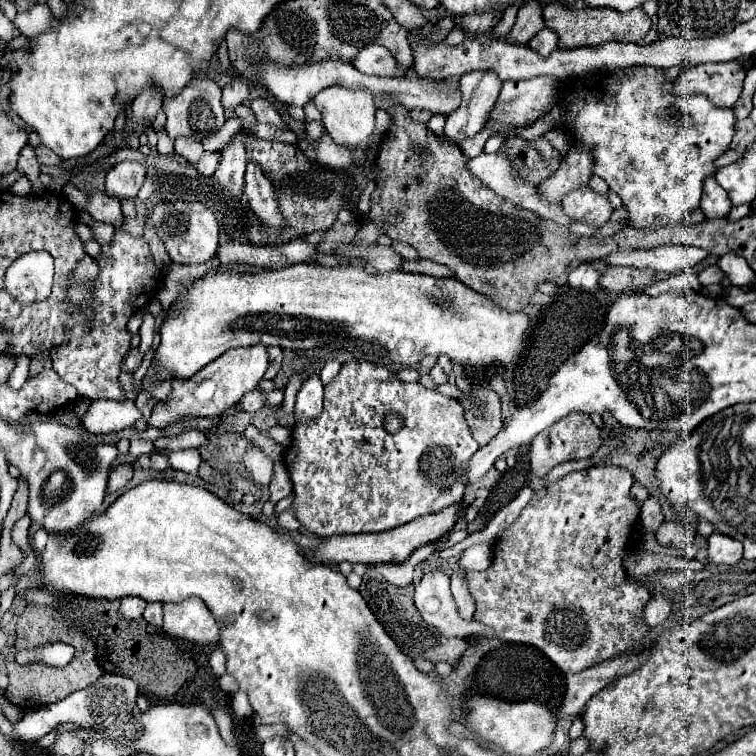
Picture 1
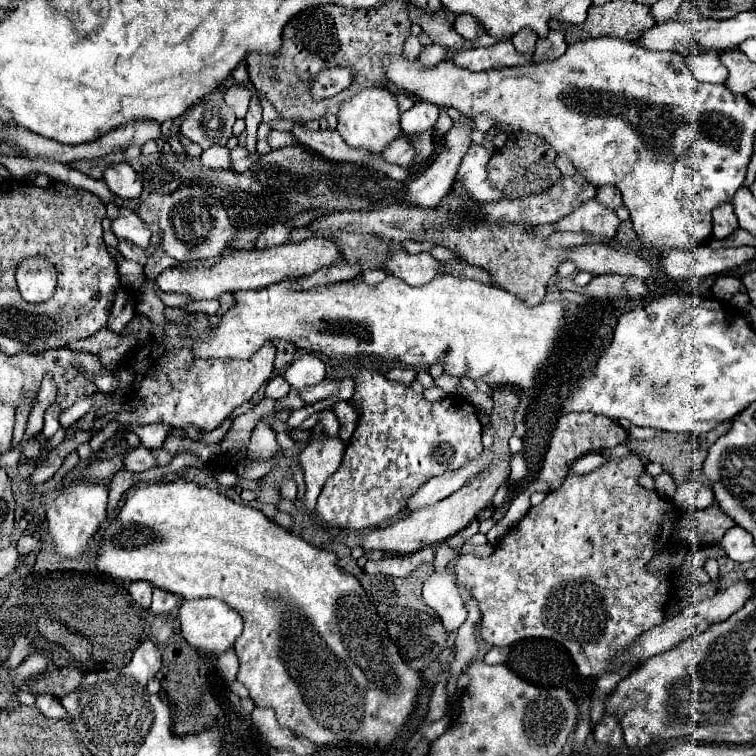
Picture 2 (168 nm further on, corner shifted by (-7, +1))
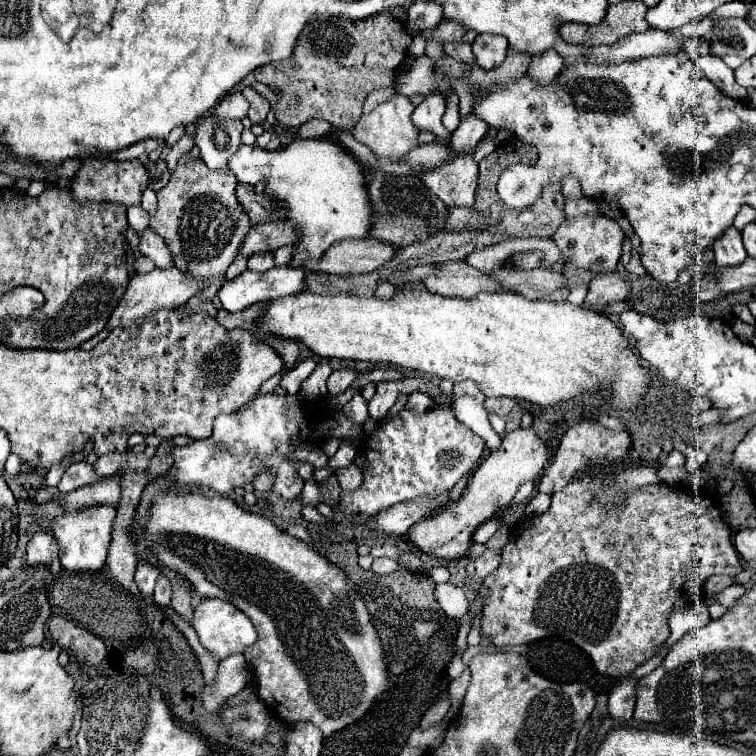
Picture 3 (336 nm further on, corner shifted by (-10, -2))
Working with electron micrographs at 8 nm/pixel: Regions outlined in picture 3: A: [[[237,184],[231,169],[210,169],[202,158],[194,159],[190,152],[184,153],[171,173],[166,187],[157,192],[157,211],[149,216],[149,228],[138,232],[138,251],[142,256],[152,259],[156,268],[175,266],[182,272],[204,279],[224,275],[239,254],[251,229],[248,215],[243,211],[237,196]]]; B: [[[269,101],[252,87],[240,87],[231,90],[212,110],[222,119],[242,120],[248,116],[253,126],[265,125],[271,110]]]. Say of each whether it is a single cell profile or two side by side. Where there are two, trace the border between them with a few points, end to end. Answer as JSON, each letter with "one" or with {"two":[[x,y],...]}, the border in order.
{"A":{"two":[[148,228],[152,228],[165,242],[172,257],[173,265]]},"B":{"two":[[240,88],[241,94],[248,101],[247,115]]}}

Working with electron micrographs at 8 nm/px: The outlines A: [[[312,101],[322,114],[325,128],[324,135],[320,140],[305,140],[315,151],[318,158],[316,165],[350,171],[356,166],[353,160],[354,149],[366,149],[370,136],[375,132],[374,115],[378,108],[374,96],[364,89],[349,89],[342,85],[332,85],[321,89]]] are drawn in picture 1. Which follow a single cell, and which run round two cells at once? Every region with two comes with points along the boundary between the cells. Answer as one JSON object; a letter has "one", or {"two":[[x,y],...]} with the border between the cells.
{"A":{"two":[[325,132],[338,144],[346,146],[352,151]]}}

